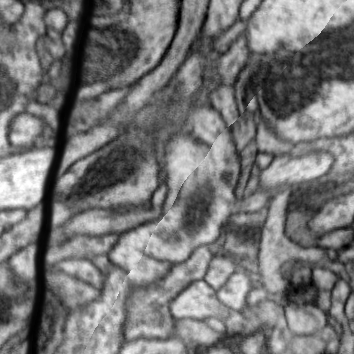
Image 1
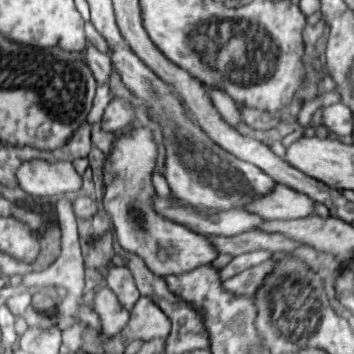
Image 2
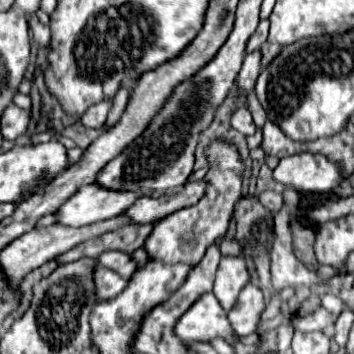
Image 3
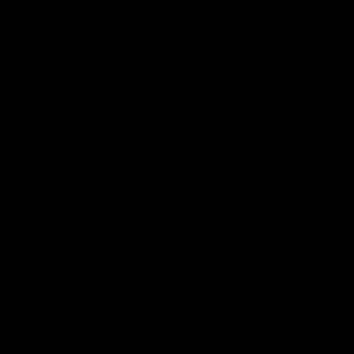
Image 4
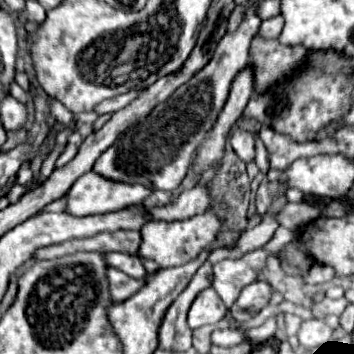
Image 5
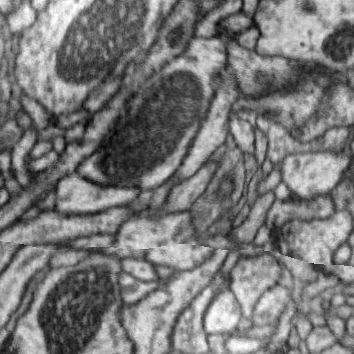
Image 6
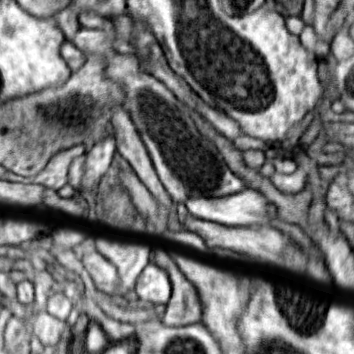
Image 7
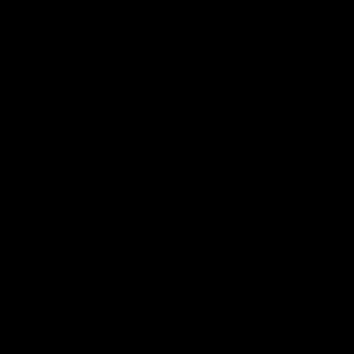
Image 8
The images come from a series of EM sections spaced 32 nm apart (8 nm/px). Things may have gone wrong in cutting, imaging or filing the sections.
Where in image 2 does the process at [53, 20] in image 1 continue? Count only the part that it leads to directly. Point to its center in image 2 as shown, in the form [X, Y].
[309, 5]

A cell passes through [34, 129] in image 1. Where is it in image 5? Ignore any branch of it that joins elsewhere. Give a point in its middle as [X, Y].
[14, 114]

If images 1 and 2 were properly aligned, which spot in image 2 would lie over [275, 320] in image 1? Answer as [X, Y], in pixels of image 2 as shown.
[72, 345]

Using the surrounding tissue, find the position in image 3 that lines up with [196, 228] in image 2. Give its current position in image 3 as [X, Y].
[168, 213]

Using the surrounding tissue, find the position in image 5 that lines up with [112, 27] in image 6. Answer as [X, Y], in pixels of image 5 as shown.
[150, 49]

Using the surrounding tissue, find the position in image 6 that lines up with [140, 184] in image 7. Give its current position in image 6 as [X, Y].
[205, 167]

